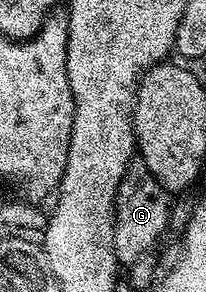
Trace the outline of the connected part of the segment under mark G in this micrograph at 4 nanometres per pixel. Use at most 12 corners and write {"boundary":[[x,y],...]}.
{"boundary":[[143,159],[116,190],[117,264],[169,230],[170,195]]}

